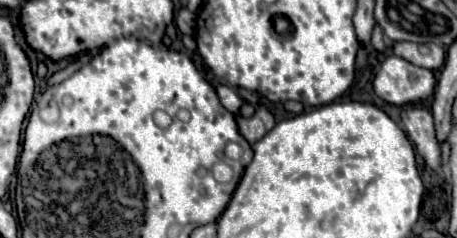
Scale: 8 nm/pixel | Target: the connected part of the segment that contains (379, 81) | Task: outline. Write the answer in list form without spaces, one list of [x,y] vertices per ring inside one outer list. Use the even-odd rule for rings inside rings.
[[[389,55],[381,63],[381,69],[373,81],[373,89],[383,101],[391,105],[405,105],[427,99],[435,89],[435,77],[429,69]]]

